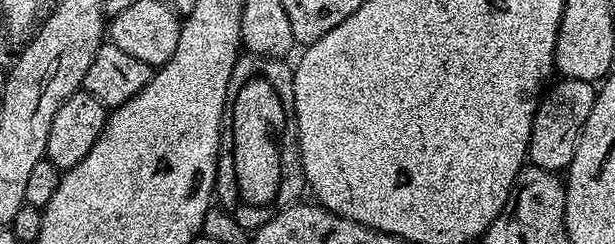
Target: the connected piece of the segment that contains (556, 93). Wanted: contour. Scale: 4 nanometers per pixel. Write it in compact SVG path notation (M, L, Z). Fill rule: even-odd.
M562 78L557 82L559 84L555 88L547 87L544 95L539 99L538 109L532 122L528 160L535 168L561 173L570 167L574 148L578 144L578 135L582 132L584 122L594 105L596 88L588 80Z

